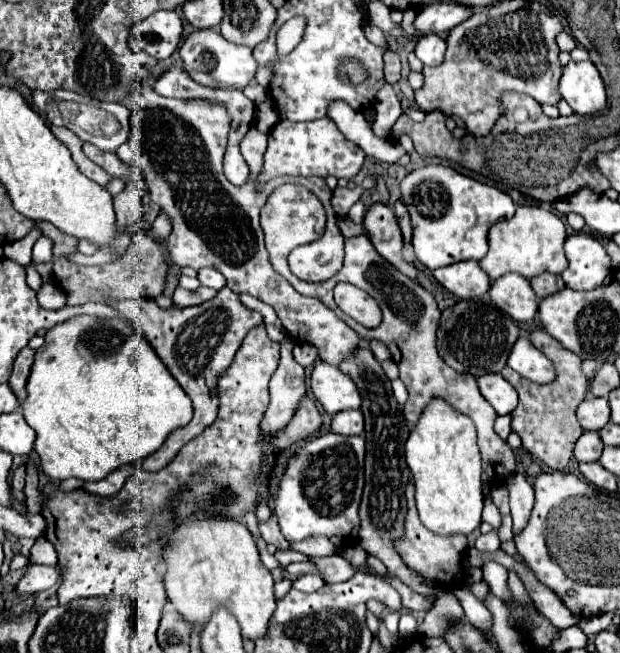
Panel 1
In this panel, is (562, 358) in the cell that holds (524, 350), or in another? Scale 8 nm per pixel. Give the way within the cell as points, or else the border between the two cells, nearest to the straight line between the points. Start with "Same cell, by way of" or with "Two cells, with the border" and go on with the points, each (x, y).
Two cells, with the border (548, 384), (554, 380), (552, 362), (543, 354), (542, 350), (533, 346), (527, 333)

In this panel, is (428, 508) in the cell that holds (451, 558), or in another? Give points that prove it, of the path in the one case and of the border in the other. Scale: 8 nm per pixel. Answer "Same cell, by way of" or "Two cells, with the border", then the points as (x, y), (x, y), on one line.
Two cells, with the border (411, 482), (414, 483), (415, 487), (415, 500), (419, 518), (429, 530), (443, 536), (459, 533), (467, 537)

